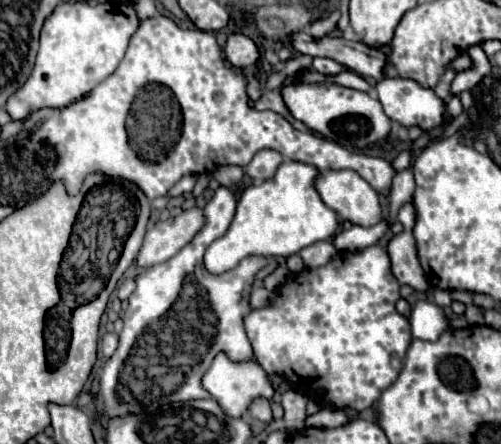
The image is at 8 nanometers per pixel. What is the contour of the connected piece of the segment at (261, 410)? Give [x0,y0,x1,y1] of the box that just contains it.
[249,399,273,425]

